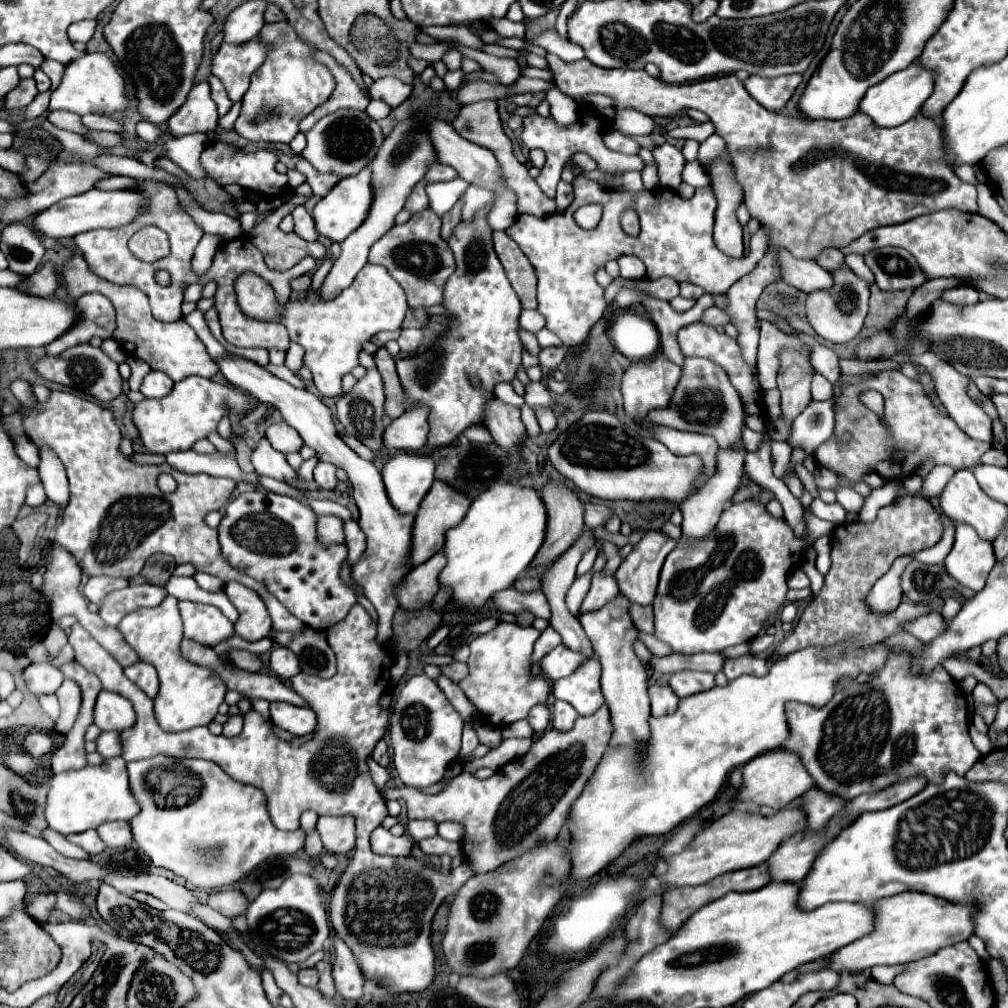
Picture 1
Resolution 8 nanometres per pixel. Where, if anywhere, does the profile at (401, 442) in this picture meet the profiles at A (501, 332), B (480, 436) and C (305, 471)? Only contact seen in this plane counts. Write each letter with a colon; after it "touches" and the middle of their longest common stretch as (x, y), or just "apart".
A: touches (426, 419)
B: apart
C: apart

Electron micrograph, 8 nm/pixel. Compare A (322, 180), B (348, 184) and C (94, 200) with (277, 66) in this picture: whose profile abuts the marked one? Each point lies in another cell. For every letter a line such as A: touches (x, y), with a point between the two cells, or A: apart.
A: apart
B: apart
C: apart

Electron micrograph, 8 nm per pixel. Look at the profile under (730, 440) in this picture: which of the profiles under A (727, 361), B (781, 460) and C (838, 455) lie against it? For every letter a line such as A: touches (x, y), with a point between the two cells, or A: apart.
A: touches (727, 376)
B: apart
C: apart

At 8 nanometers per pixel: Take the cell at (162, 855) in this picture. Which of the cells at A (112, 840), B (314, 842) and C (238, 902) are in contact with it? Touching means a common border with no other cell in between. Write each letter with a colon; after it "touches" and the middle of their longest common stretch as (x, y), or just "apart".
A: touches (131, 831)
B: touches (304, 841)
C: touches (223, 888)

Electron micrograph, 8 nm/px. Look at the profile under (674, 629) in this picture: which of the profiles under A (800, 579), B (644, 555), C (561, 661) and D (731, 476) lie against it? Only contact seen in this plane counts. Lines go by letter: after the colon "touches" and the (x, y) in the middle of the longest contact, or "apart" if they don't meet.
A: touches (788, 576)
B: touches (660, 572)
C: apart
D: touches (712, 530)

